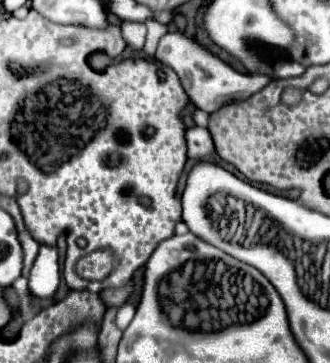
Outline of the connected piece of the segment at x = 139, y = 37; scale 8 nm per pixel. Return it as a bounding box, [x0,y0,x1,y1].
[122,22,146,50]

